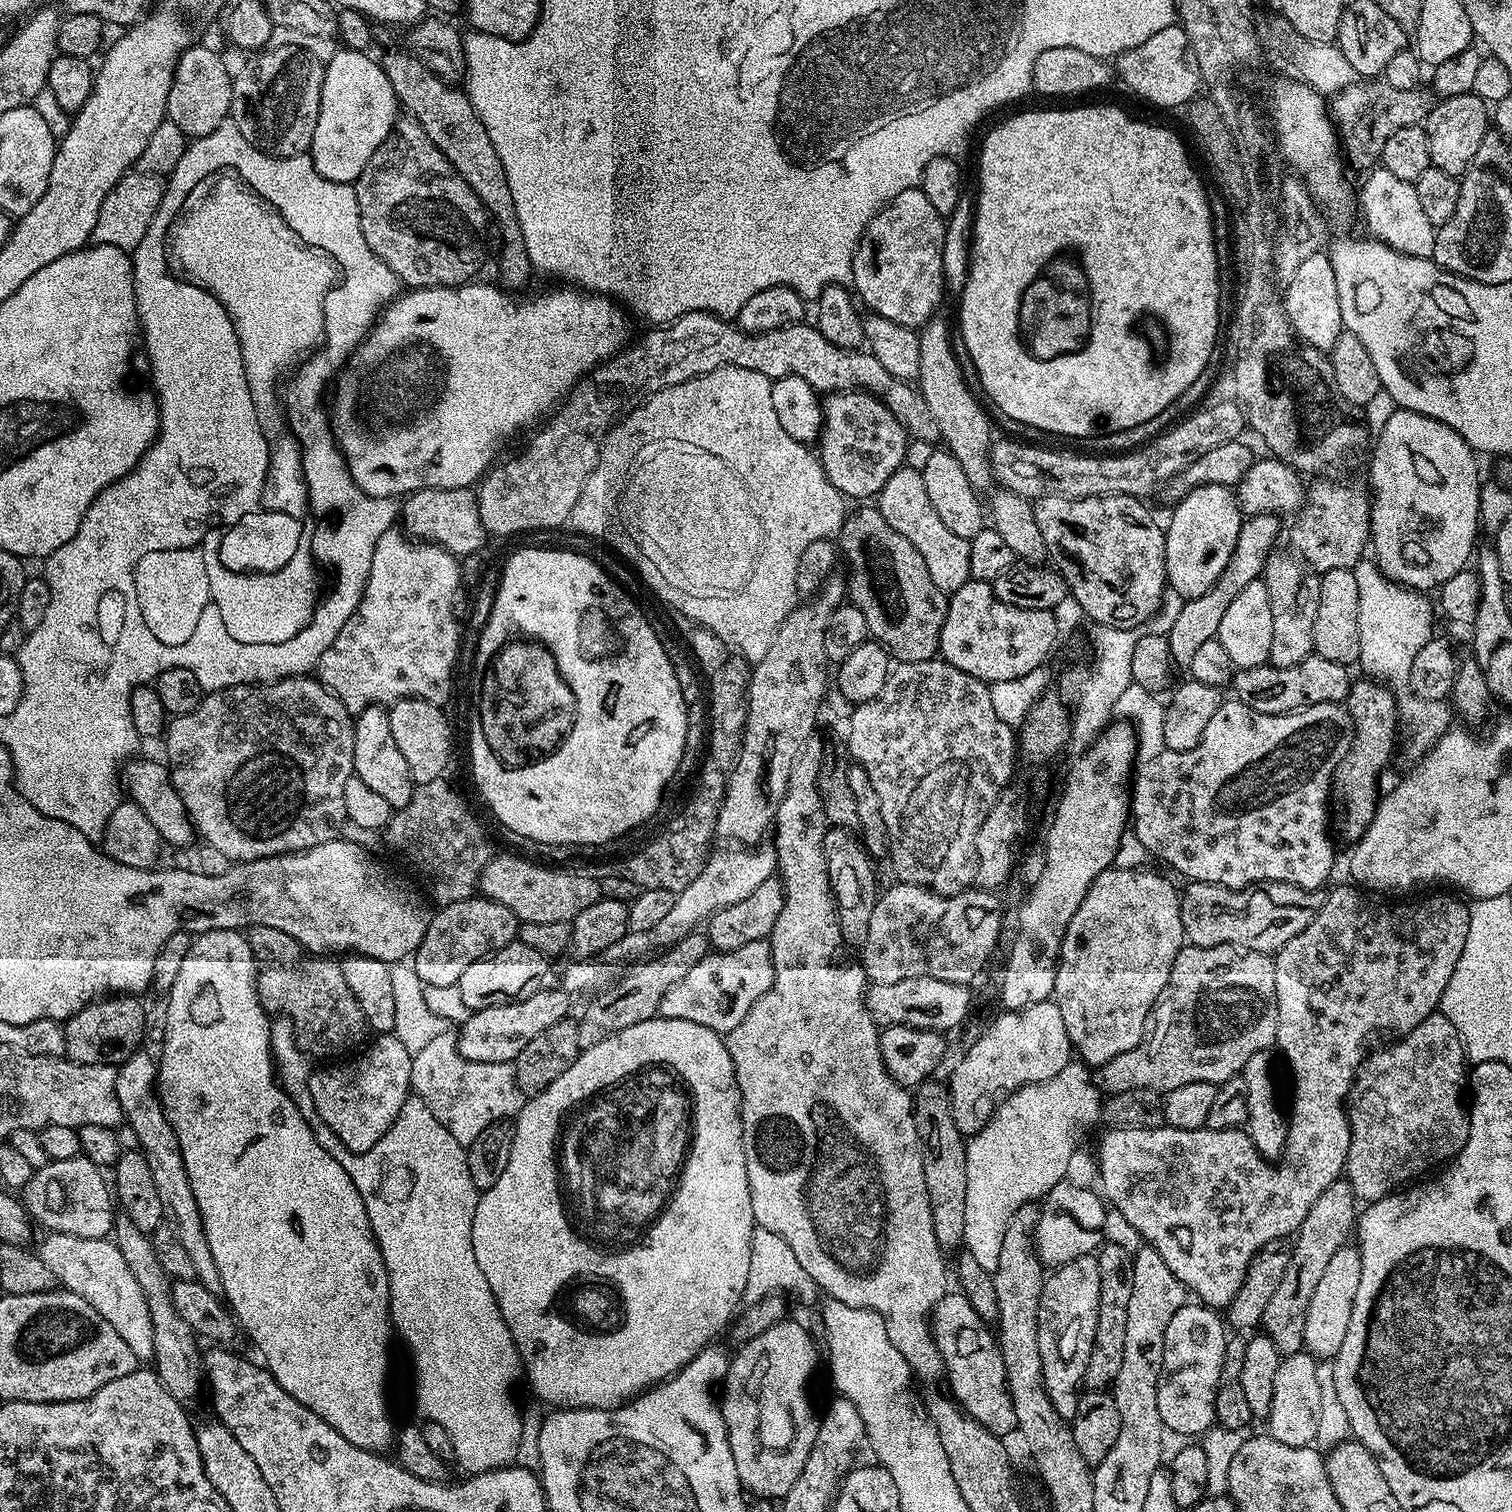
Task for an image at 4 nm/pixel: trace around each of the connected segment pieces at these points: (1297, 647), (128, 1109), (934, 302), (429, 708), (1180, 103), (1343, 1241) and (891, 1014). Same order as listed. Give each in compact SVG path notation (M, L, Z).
M1273 550L1264 567L1263 582L1270 590L1270 614L1274 614L1274 634L1270 641L1268 663L1274 668L1298 666L1306 657L1313 655L1314 614L1318 614L1320 576L1291 551Z
M137 1054L119 1065L117 1074L117 1098L121 1110L126 1117L126 1124L132 1127L136 1135L139 1151L144 1153L146 1162L150 1162L150 1170L154 1174L154 1186L158 1190L158 1198L162 1198L162 1210L166 1224L177 1235L178 1241L186 1248L190 1261L200 1281L211 1292L221 1291L220 1274L214 1262L214 1254L210 1254L210 1246L206 1242L204 1227L200 1221L198 1202L194 1202L194 1190L190 1190L190 1178L186 1174L186 1166L182 1162L182 1150L178 1138L165 1118L158 1103L158 1092L154 1085L158 1080L158 1064L143 1054Z
M918 186L902 190L898 198L894 198L877 216L873 216L856 248L851 279L851 283L856 284L854 292L859 303L865 309L868 307L869 313L890 318L890 322L898 322L902 326L917 330L923 328L927 320L937 315L939 308L936 307L939 306L940 299L946 296L942 270L945 223L945 217L940 216L938 210L934 210L934 206L930 206L930 198L926 198L926 194Z
M413 696L405 700L396 700L388 708L394 746L398 746L402 758L406 758L410 778L417 786L441 779L452 760L452 724L444 711L439 704L431 704Z
M1179 23L1171 24L1166 30L1158 30L1151 38L1146 38L1142 46L1134 46L1120 53L1114 60L1114 72L1124 79L1124 84L1136 96L1141 96L1148 104L1156 108L1180 108L1197 99L1196 92L1202 87L1198 58L1186 38Z
M1341 1178L1330 1182L1330 1186L1322 1190L1322 1194L1314 1201L1314 1206L1310 1206L1306 1218L1294 1234L1296 1244L1291 1245L1292 1257L1289 1258L1286 1270L1282 1274L1282 1282L1278 1282L1270 1302L1266 1302L1266 1310L1260 1319L1263 1335L1268 1336L1270 1342L1274 1342L1281 1357L1289 1356L1304 1348L1306 1306L1310 1306L1314 1286L1318 1286L1322 1273L1330 1263L1330 1258L1334 1258L1334 1254L1338 1254L1338 1250L1349 1243L1357 1223L1356 1195L1348 1185L1347 1179Z
M902 978L902 982L889 984L872 984L866 993L868 1013L876 1019L877 1025L901 1024L918 1030L934 1030L941 1034L948 1034L951 1028L956 1028L968 1016L972 1008L972 996L969 985L942 982L942 978Z

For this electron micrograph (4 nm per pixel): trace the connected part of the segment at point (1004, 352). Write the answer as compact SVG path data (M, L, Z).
M1088 104L1088 105L1086 105L1086 106L1085 106L1085 108L1048 108L1048 109L1046 109L1046 110L1045 110L1045 112L1020 112L1020 113L1018 113L1018 114L1017 114L1017 116L1012 116L1012 117L1010 117L1010 118L1009 118L1009 120L1004 120L1004 121L1002 121L1002 122L1001 122L1001 124L1000 124L1000 125L998 125L998 126L997 126L997 128L992 128L992 129L990 129L990 130L989 130L989 132L988 132L988 137L986 137L986 138L985 138L985 140L984 140L984 145L982 145L982 146L981 146L981 148L980 148L980 200L979 200L979 196L978 196L978 199L977 199L977 200L976 200L976 201L975 201L975 204L974 204L974 227L973 227L973 230L972 230L972 255L971 255L971 257L970 257L970 259L969 259L969 262L968 262L968 277L967 277L967 278L966 278L966 282L965 282L965 283L964 283L964 291L963 291L963 292L961 292L961 293L959 293L959 296L958 296L958 300L960 300L960 332L959 332L959 328L958 328L958 336L959 336L959 339L960 339L960 336L961 336L961 338L962 338L962 339L964 339L964 348L965 348L965 350L966 350L966 351L968 351L968 356L969 356L969 358L970 358L970 359L972 359L972 364L973 364L973 366L974 366L974 367L976 367L976 372L977 372L977 374L978 374L978 375L980 375L980 384L981 384L981 386L982 386L982 387L984 387L984 392L985 392L985 394L986 394L986 395L988 395L988 396L989 396L989 398L990 398L990 399L992 399L992 404L993 404L993 406L994 406L994 407L996 407L996 408L997 408L997 410L998 410L998 411L1000 411L1000 412L1001 412L1001 414L1002 414L1002 415L1004 415L1004 416L1009 416L1009 418L1010 418L1010 419L1012 419L1012 420L1017 420L1017 422L1018 422L1018 423L1020 423L1020 424L1025 424L1025 426L1026 426L1026 427L1028 427L1028 428L1037 428L1037 430L1038 430L1038 431L1040 431L1040 432L1053 432L1053 434L1054 434L1054 435L1056 435L1056 436L1069 436L1069 438L1075 438L1075 437L1078 437L1078 436L1090 436L1090 435L1093 435L1093 434L1099 434L1099 433L1102 433L1102 432L1117 432L1117 431L1118 431L1118 430L1126 430L1126 429L1127 429L1127 428L1129 428L1129 427L1130 427L1130 426L1138 426L1138 425L1139 425L1139 424L1141 424L1141 423L1142 423L1142 422L1150 422L1150 418L1154 418L1154 417L1155 417L1155 416L1157 416L1157 415L1158 415L1158 414L1162 414L1162 410L1166 410L1166 406L1170 406L1170 404L1171 404L1171 403L1173 403L1173 402L1174 402L1174 400L1175 400L1175 399L1177 399L1177 398L1178 398L1178 396L1179 396L1179 395L1181 395L1181 394L1183 394L1183 392L1184 392L1184 391L1186 391L1186 390L1187 390L1187 389L1189 389L1189 388L1190 388L1190 386L1191 386L1191 385L1193 385L1193 383L1194 383L1194 380L1195 380L1195 379L1196 379L1196 378L1198 378L1198 374L1201 374L1201 372L1202 372L1202 370L1203 370L1203 367L1204 367L1204 366L1206 366L1206 364L1207 364L1207 360L1208 360L1208 359L1209 359L1209 358L1210 358L1210 356L1211 356L1211 352L1212 352L1212 351L1214 351L1214 349L1216 349L1216 348L1217 348L1217 347L1218 347L1218 340L1216 340L1216 335L1218 335L1218 334L1219 334L1219 332L1220 332L1220 327L1222 327L1222 321L1221 321L1221 319L1220 319L1220 280L1219 280L1219 278L1218 278L1218 262L1217 262L1217 261L1216 261L1216 243L1215 243L1215 242L1214 242L1214 234L1213 234L1213 233L1212 233L1212 215L1211 215L1211 214L1210 214L1210 206L1209 206L1209 205L1208 205L1208 192L1207 192L1207 191L1206 191L1206 187L1205 187L1205 188L1204 188L1204 184L1203 184L1203 182L1202 182L1202 181L1200 181L1200 176L1199 176L1199 174L1198 174L1198 173L1196 173L1196 168L1195 168L1195 166L1194 166L1194 165L1192 165L1192 160L1191 160L1191 158L1190 158L1190 157L1188 157L1188 152L1187 152L1187 150L1186 150L1186 149L1184 149L1184 144L1183 144L1183 142L1182 142L1182 141L1180 141L1180 140L1179 140L1179 138L1178 138L1178 137L1176 137L1176 136L1175 136L1175 134L1174 134L1174 133L1172 133L1172 132L1171 132L1171 130L1170 130L1170 129L1168 129L1168 128L1163 128L1163 126L1162 126L1162 125L1160 125L1160 124L1151 124L1151 122L1150 122L1150 121L1148 121L1148 120L1135 120L1135 118L1134 118L1134 117L1132 117L1132 116L1131 116L1131 114L1130 114L1130 113L1128 113L1128 112L1123 112L1123 110L1122 110L1122 109L1120 109L1120 108L1115 108L1115 106L1114 106L1114 105L1112 105L1112 104Z

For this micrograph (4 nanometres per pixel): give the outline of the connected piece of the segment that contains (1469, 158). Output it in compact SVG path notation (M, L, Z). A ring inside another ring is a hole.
M1473 91L1445 96L1429 112L1426 127L1430 138L1432 167L1446 170L1446 174L1460 178L1474 162L1478 146L1482 146L1482 138L1486 138L1490 130L1490 108L1485 100Z

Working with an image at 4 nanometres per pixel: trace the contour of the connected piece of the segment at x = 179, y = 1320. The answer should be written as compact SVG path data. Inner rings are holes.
M120 1214L117 1215L114 1220L114 1242L118 1246L118 1250L122 1250L122 1258L126 1258L126 1262L130 1266L130 1272L134 1274L134 1278L138 1278L142 1290L148 1295L150 1318L154 1326L154 1354L152 1355L152 1360L154 1361L155 1374L162 1382L162 1386L166 1386L166 1390L170 1390L170 1394L178 1403L191 1406L191 1404L199 1398L200 1388L202 1392L202 1385L206 1380L202 1348L196 1345L196 1343L198 1343L196 1333L193 1332L192 1327L184 1321L182 1314L178 1314L178 1310L174 1306L172 1293L170 1291L170 1277L164 1272L162 1266L159 1265L158 1258L155 1257L152 1236L144 1232L138 1226L134 1226L134 1222L128 1216Z

